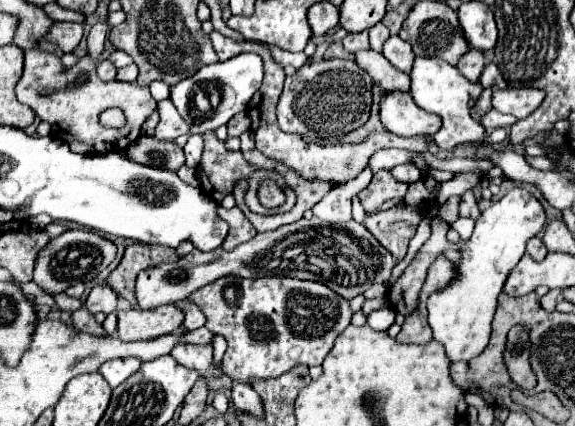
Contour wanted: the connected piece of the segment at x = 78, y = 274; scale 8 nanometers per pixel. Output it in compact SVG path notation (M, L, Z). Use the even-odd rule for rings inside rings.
M66 230L58 238L52 238L42 250L40 258L36 260L34 268L34 282L48 294L58 294L68 290L70 286L78 282L90 282L94 280L116 256L116 246L98 236L96 232L90 230Z

